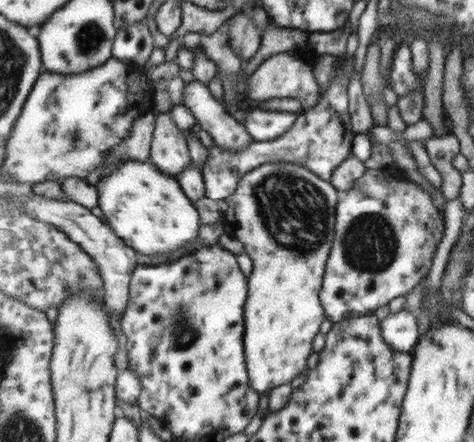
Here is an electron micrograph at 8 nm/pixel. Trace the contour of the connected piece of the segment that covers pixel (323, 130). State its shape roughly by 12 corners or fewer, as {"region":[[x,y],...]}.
{"region":[[345,75],[276,140],[217,144],[202,169],[223,205],[265,163],[298,163],[330,181],[353,154]]}

